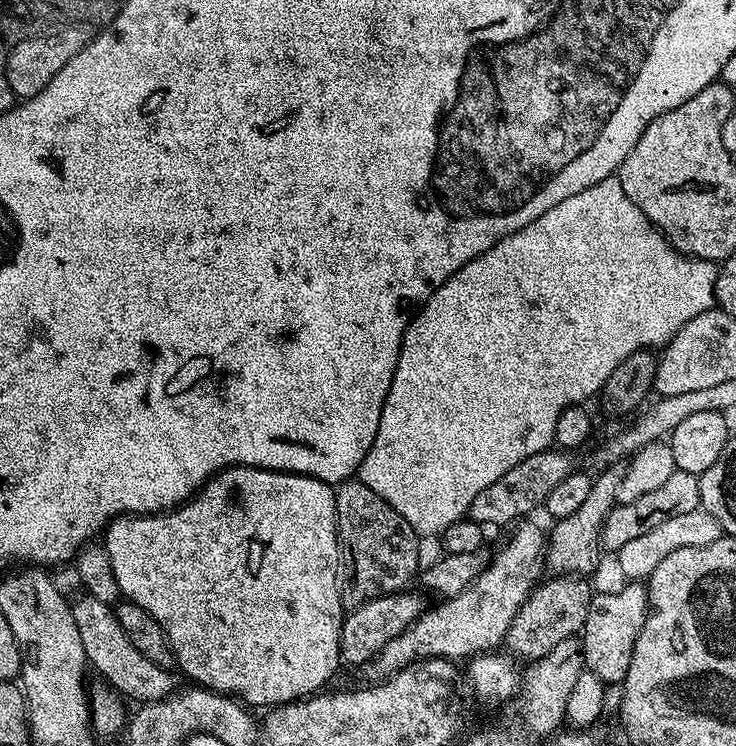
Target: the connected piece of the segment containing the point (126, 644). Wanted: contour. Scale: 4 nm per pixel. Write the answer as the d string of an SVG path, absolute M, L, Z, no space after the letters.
M80 594L71 601L74 626L78 626L78 634L82 637L82 650L86 650L88 664L100 676L105 676L107 683L115 688L121 696L129 701L147 702L161 700L174 691L178 683L172 677L173 673L162 666L154 666L146 654L141 654L134 647L134 642L126 638L126 630L118 626L113 605L98 602L98 598Z

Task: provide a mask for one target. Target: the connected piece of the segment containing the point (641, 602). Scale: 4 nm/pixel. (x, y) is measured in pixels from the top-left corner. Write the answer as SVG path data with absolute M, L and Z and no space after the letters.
M628 582L617 592L593 595L592 605L586 614L582 629L584 667L598 674L605 686L623 685L626 670L630 670L630 658L634 654L634 642L642 634L642 626L648 617L648 589L643 583Z

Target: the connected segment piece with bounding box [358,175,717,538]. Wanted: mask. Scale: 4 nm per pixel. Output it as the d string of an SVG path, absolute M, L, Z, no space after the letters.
M619 175L598 182L598 186L590 186L590 190L582 190L582 194L574 194L574 198L566 198L566 202L558 202L551 210L546 210L542 218L534 218L530 226L522 226L514 234L502 238L490 250L486 250L478 258L466 262L462 270L458 270L421 306L419 312L408 323L406 334L402 338L402 346L398 354L398 366L394 370L394 382L390 382L390 394L386 394L386 402L382 406L382 418L378 422L378 434L374 434L374 446L362 458L359 480L378 498L382 498L391 508L398 510L406 522L415 530L417 537L439 537L446 526L454 526L454 522L468 516L470 506L486 486L498 482L502 474L514 470L530 454L547 452L553 447L556 438L556 427L562 410L583 405L603 389L606 378L614 374L614 369L630 358L630 354L645 350L660 350L673 340L690 318L698 318L706 310L716 304L716 269L717 265L710 260L696 260L692 256L683 256L673 248L664 235L656 229L626 198L626 190L622 190Z

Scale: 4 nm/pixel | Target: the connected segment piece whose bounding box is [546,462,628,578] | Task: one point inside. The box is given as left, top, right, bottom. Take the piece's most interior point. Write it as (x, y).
(573, 548)

